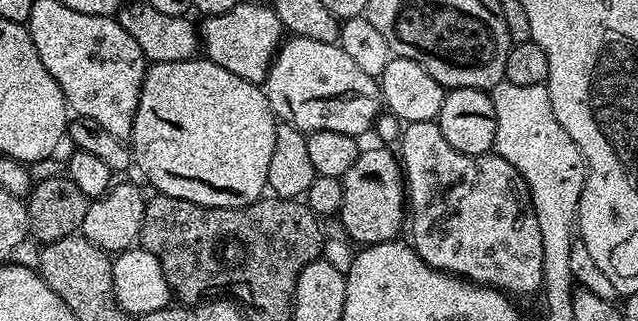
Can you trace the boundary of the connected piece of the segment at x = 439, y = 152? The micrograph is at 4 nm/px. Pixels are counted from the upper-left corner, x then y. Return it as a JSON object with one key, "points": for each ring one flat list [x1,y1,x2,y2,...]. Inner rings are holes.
{"points":[[438,120,408,121,402,128,397,156,409,202,409,241,416,255,442,273,453,273,464,281,487,285,516,298,538,294,543,288,541,227,537,227,527,184,517,167,498,155,470,157,453,151,453,147,445,143,445,135,441,135]]}

